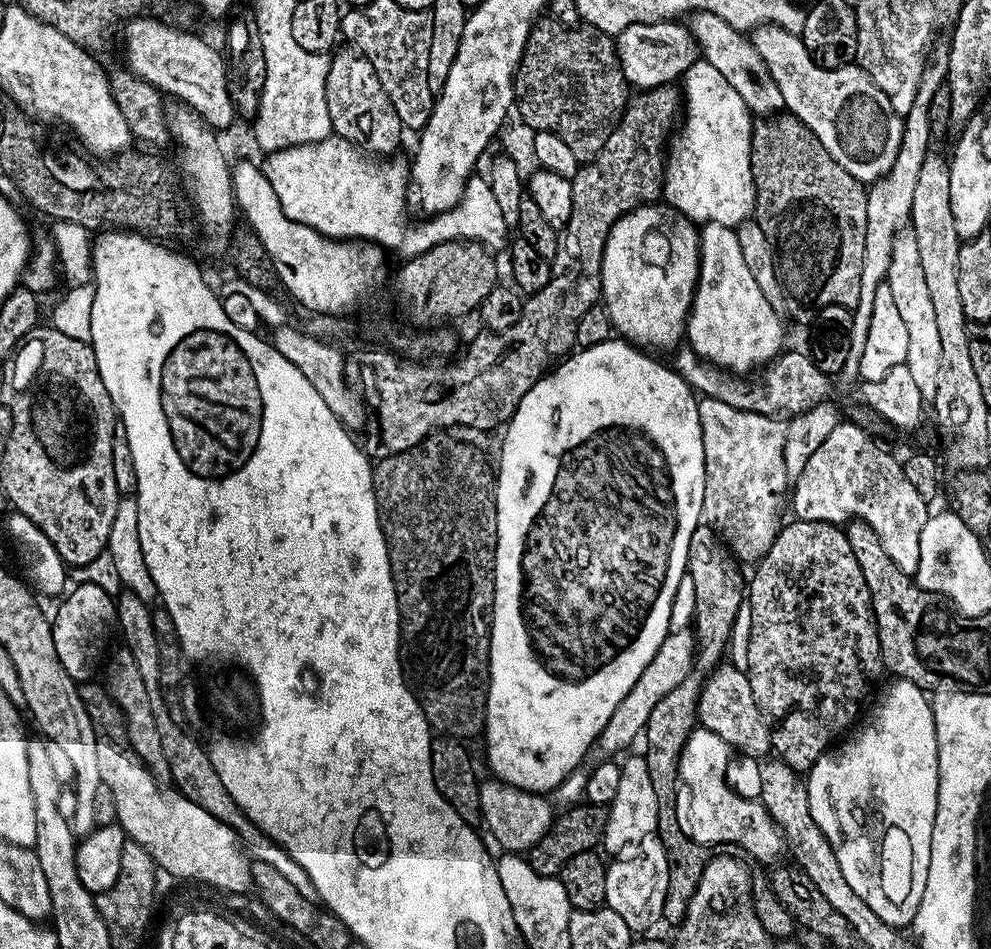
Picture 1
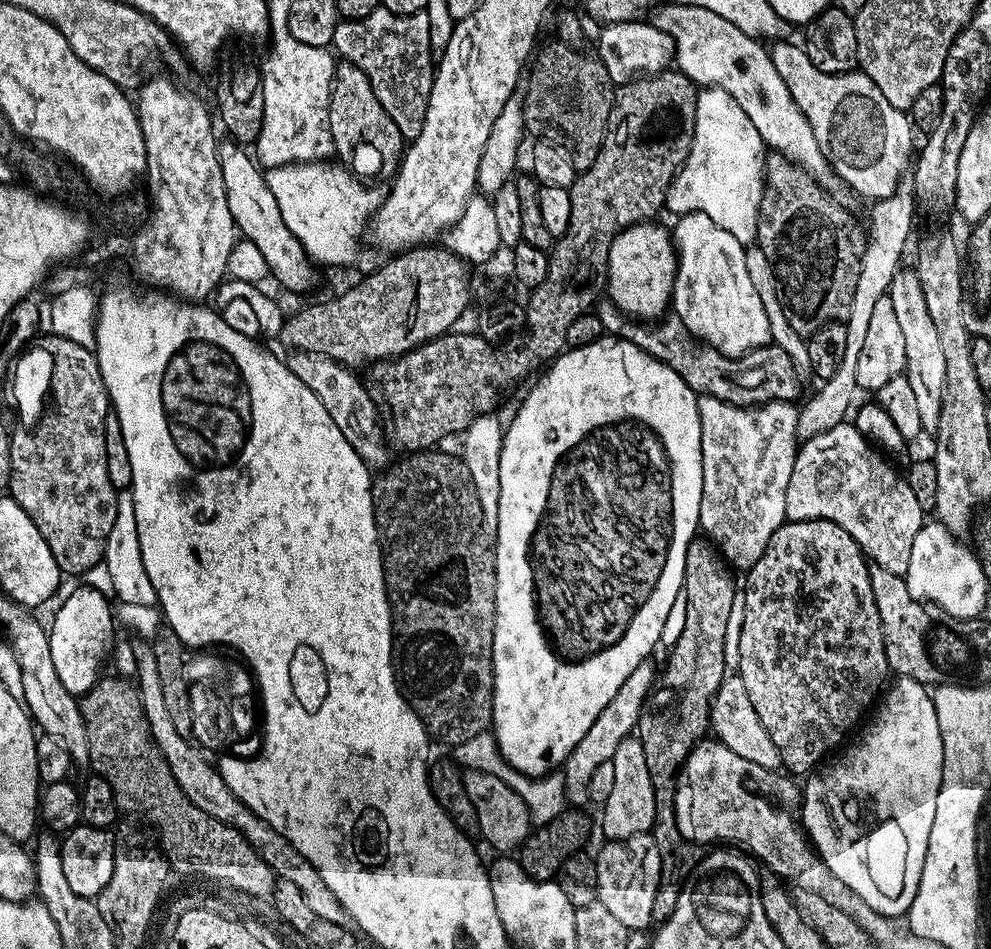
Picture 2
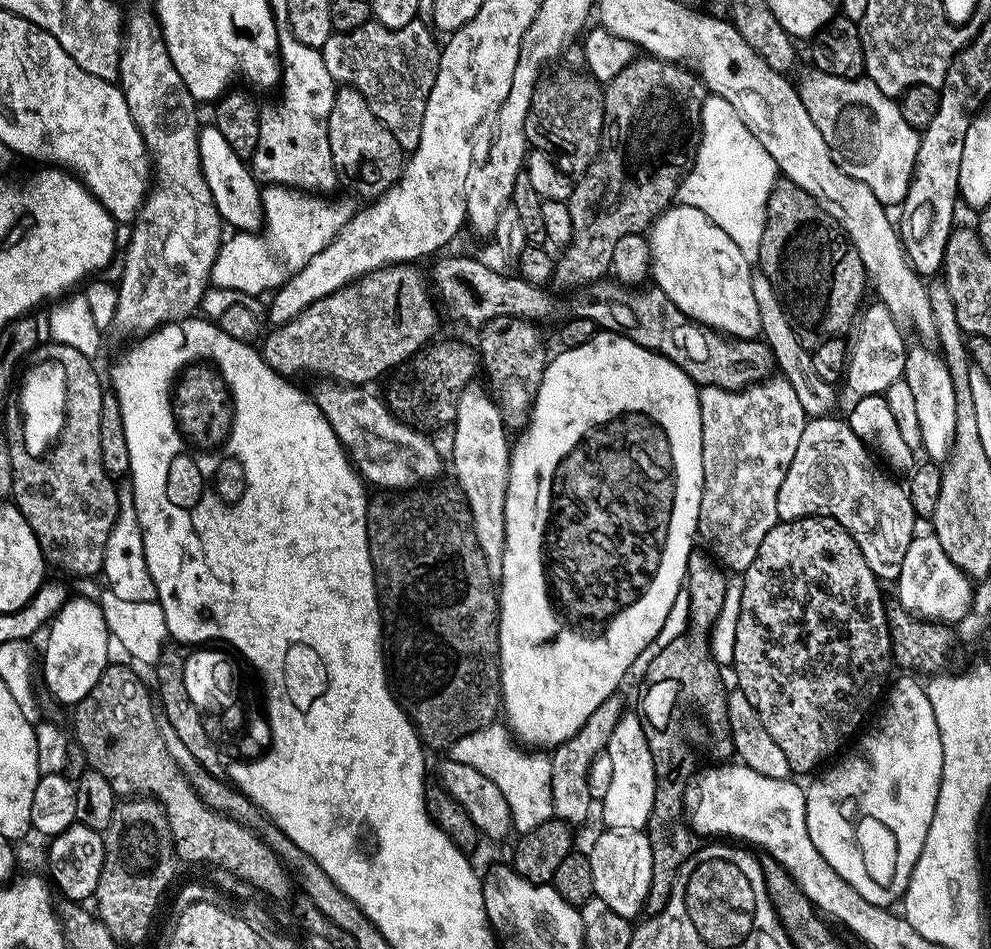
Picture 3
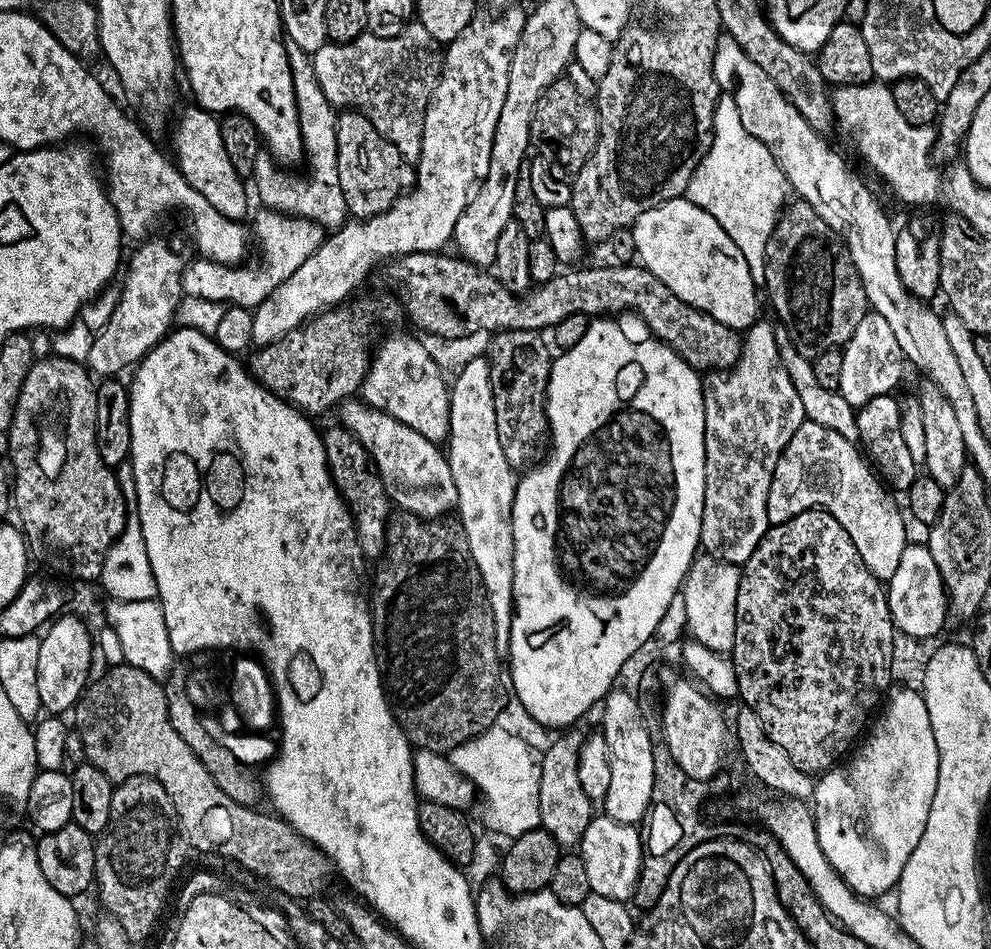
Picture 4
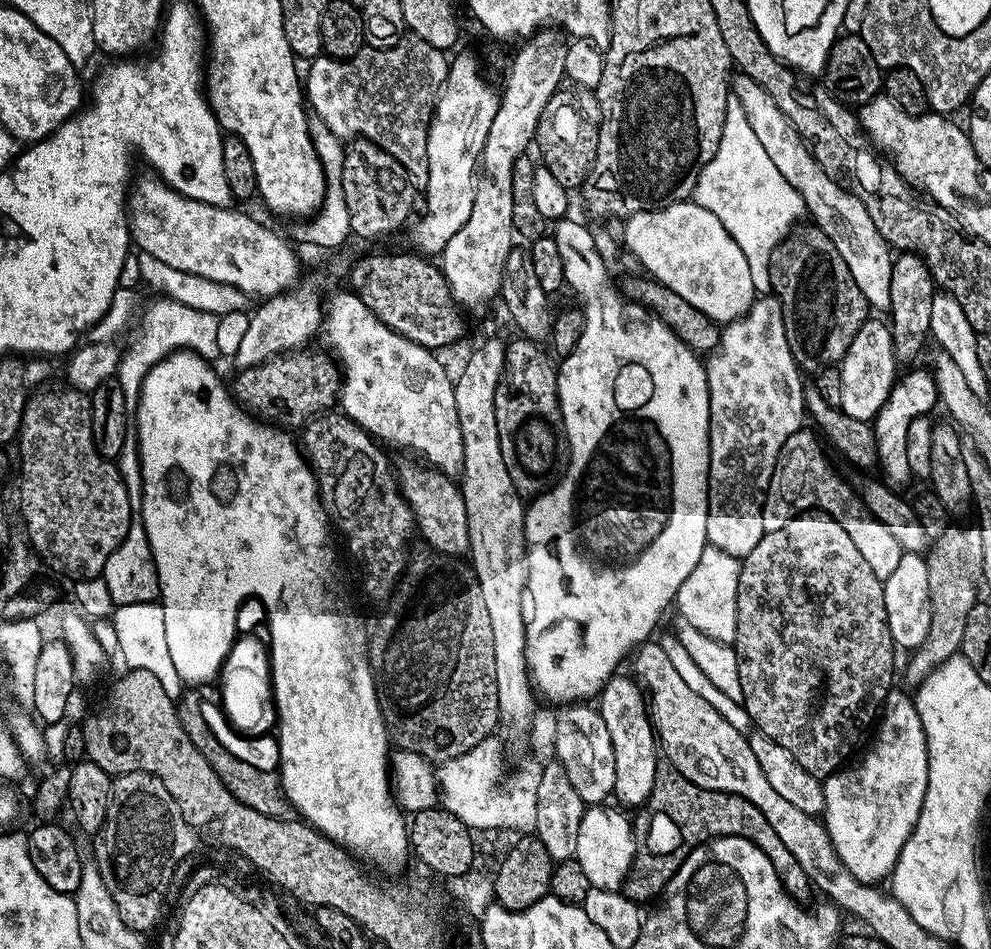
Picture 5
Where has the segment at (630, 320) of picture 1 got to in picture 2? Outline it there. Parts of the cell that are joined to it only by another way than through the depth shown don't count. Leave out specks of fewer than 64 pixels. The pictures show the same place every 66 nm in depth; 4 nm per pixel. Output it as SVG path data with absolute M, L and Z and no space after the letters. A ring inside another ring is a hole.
M656 223L630 226L622 230L610 246L607 295L625 316L640 322L655 321L669 311L676 281L678 249L673 233Z

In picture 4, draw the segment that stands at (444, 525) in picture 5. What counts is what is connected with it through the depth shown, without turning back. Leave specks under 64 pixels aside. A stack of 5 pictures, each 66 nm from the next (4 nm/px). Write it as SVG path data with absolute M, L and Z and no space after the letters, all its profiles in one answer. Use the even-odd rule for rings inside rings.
M349 398L339 405L339 423L354 438L358 438L361 446L368 451L368 459L374 465L374 471L384 483L384 491L388 493L388 499L393 505L396 504L401 513L418 516L421 520L429 522L439 521L439 516L444 516L455 509L458 490L454 490L454 474L450 474L447 455L440 452L433 441L428 440L418 430L410 430L408 426L398 422L394 417L387 416L385 412L369 408L360 398Z

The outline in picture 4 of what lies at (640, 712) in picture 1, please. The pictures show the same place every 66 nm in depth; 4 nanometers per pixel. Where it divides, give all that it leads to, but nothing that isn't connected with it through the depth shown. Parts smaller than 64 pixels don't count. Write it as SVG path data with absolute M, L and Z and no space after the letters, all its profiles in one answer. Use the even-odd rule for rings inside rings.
M564 736L556 740L540 756L541 781L538 789L538 809L541 811L539 827L545 828L560 843L561 849L572 850L579 845L594 815L594 802L578 782L578 758L581 737Z

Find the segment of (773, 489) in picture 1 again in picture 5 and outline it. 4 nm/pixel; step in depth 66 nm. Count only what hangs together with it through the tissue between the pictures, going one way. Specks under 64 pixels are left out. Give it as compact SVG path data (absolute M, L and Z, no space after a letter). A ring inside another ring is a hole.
M757 295L746 314L723 325L720 343L707 357L704 373L710 398L706 538L711 547L743 558L764 536L764 495L778 454L786 438L801 431L800 423L806 420L806 384L800 381L800 366L790 354L776 296Z

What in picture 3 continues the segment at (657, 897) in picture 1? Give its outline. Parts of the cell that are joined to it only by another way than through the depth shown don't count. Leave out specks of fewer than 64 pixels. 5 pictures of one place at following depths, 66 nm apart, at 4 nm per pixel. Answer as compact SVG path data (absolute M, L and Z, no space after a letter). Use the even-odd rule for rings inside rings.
M604 830L601 833L593 842L592 849L586 852L594 877L595 895L602 898L602 902L606 902L614 914L639 917L644 912L654 870L654 854L650 850L648 833L644 830Z

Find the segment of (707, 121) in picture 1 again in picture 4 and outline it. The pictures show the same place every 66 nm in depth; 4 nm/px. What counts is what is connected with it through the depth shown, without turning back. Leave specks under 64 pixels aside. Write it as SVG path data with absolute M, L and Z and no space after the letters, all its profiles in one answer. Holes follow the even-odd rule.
M720 95L712 119L712 145L690 178L686 198L706 210L730 234L734 246L742 250L742 258L750 266L750 278L757 286L764 283L766 242L789 196L790 185L770 150L742 126L734 98Z

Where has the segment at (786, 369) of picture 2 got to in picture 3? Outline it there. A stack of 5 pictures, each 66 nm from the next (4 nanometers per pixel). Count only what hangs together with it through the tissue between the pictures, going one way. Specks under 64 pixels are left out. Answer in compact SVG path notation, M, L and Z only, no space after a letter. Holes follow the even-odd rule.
M615 278L596 280L593 284L585 284L575 294L569 295L572 297L568 300L567 315L569 317L590 318L590 322L594 322L597 329L600 330L608 330L615 325L623 335L629 336L634 342L638 342L638 346L662 354L666 359L672 360L700 388L712 384L716 388L725 388L727 392L739 392L773 375L772 352L763 339L737 340L715 332L713 328L699 324L697 320L692 320L686 314L682 314L682 310L678 310L678 306L674 306L674 302L670 302L670 298L666 298L666 294L661 288L648 287L640 290L645 290L645 292L640 292L621 284Z

